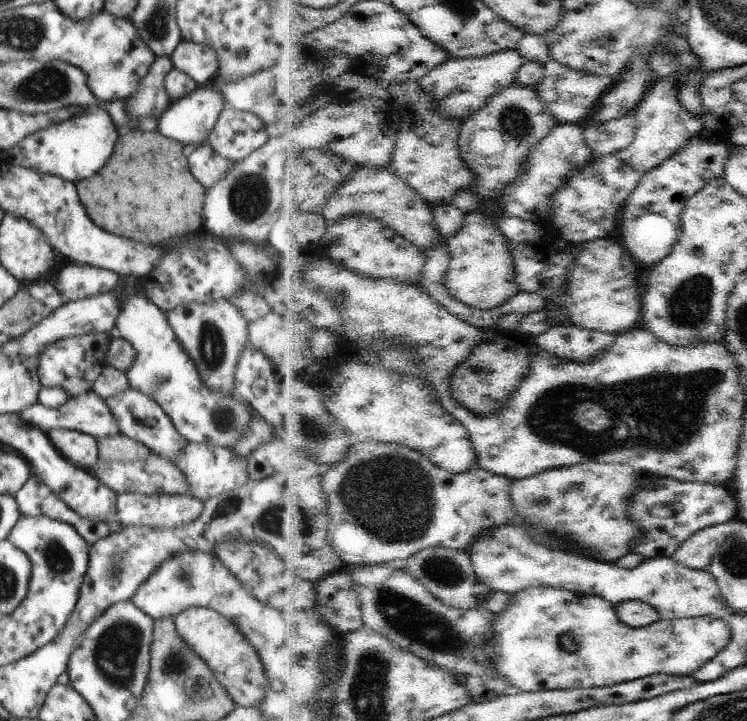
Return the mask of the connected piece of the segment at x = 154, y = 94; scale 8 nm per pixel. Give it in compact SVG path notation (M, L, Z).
M156 57L148 74L140 80L136 92L125 100L126 112L130 112L134 118L159 119L173 103L164 88L164 80L172 69L171 57Z

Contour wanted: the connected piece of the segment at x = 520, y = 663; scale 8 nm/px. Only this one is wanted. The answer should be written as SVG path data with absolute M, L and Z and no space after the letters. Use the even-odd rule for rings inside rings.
M540 586L514 593L515 601L511 607L499 614L495 623L495 648L498 650L498 656L495 658L497 670L513 685L513 691L552 691L556 689L588 689L589 687L608 687L611 685L620 685L631 681L638 681L645 677L655 676L656 674L670 674L677 676L691 676L698 670L701 670L709 661L712 661L718 654L721 654L731 642L731 628L728 620L718 619L712 615L706 617L695 617L688 619L663 619L653 626L642 629L634 629L627 626L619 618L617 606L611 604L606 598L597 595L586 595L567 589L552 588L552 586ZM571 635L579 640L579 650L570 651L563 644L563 637Z

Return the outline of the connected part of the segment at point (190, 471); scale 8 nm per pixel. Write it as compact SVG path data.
M188 441L179 455L169 460L173 466L185 475L188 489L196 499L204 502L208 498L231 492L233 489L246 485L250 478L247 476L247 458L236 457L229 448L197 444Z

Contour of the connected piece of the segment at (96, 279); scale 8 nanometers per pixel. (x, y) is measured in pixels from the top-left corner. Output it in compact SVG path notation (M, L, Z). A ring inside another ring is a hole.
M68 263L56 278L56 290L58 290L64 303L70 303L88 296L112 292L117 285L120 276L111 270Z

